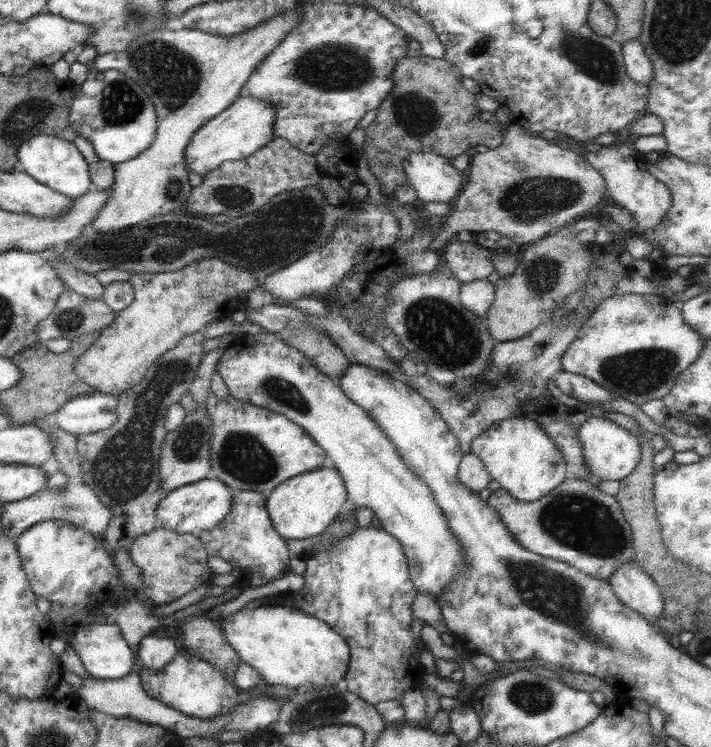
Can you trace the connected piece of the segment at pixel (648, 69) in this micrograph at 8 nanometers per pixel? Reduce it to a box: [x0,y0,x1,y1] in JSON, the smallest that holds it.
[621,39,653,86]

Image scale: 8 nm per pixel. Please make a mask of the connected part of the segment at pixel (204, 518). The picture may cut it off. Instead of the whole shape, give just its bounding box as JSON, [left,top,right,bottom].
[156,478,234,534]

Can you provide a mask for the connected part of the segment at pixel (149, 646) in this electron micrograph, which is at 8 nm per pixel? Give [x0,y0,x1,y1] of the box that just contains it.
[136,634,180,672]

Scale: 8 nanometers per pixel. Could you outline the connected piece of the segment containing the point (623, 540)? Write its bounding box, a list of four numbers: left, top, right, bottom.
[488,476,634,581]

